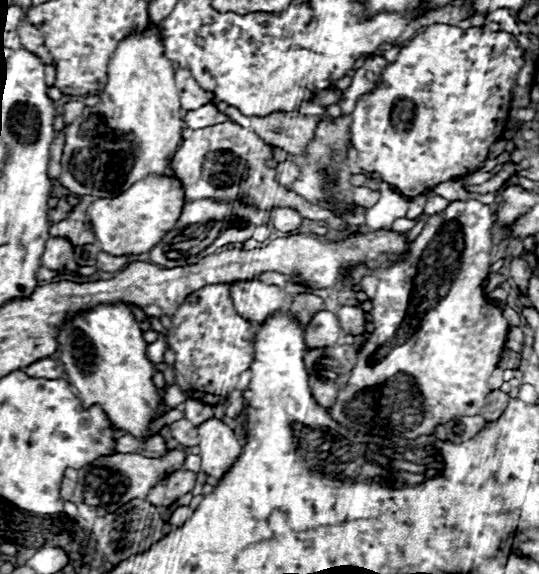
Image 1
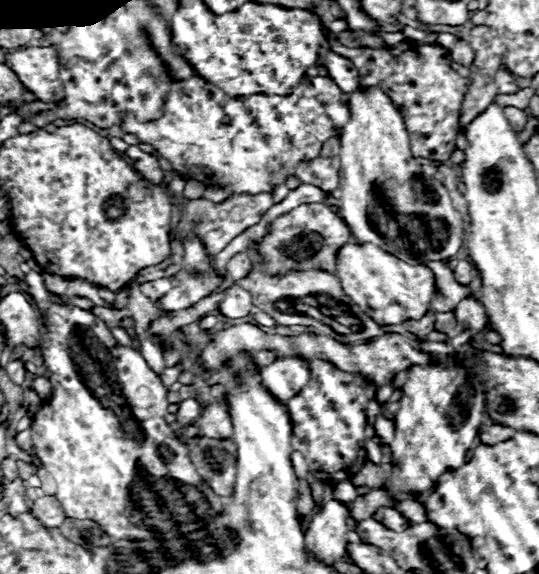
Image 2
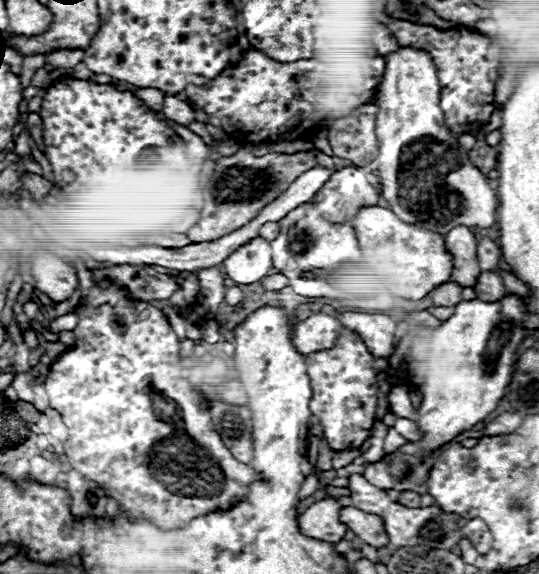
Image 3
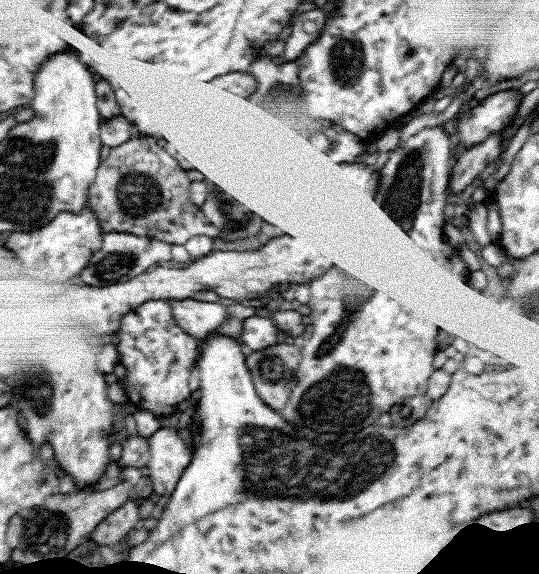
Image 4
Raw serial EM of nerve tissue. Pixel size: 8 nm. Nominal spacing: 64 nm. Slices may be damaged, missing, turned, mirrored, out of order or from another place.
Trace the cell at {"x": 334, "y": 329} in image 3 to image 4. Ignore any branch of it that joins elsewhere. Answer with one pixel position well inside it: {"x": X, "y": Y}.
{"x": 196, "y": 318}

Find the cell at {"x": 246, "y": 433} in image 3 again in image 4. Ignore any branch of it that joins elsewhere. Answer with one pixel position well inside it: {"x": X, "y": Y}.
{"x": 272, "y": 370}

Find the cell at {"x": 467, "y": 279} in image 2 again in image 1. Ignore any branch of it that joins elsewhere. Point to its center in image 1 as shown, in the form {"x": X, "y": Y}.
{"x": 60, "y": 213}

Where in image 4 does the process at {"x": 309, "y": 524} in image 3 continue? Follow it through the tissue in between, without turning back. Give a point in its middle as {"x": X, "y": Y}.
{"x": 170, "y": 459}

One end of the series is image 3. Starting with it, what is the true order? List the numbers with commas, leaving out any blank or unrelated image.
3, 2, 1, 4

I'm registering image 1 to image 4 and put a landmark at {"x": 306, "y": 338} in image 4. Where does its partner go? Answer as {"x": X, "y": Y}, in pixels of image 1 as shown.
{"x": 368, "y": 338}

